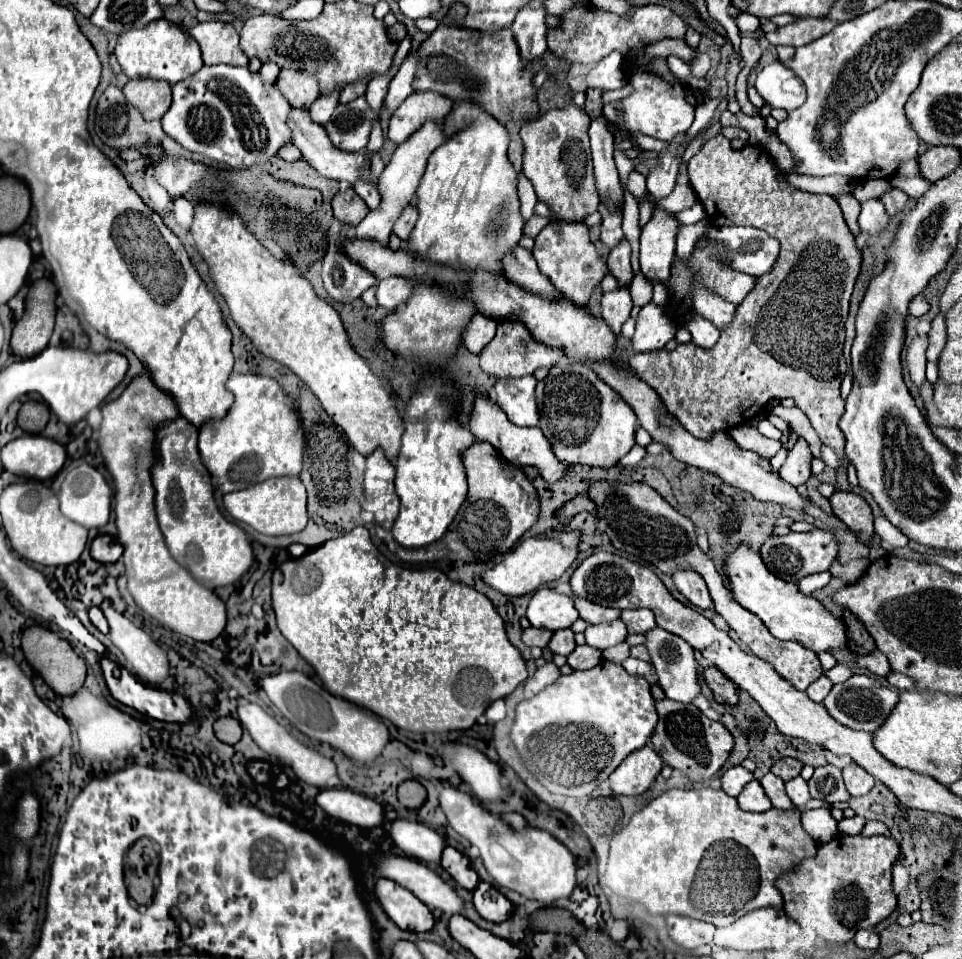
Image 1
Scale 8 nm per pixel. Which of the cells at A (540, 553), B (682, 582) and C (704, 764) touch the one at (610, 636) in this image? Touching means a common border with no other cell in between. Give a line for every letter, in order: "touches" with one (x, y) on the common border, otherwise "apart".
A: apart
B: apart
C: apart

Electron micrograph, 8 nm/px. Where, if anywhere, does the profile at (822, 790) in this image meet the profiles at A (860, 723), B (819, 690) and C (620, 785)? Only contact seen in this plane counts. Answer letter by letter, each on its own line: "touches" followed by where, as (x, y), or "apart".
A: apart
B: apart
C: apart

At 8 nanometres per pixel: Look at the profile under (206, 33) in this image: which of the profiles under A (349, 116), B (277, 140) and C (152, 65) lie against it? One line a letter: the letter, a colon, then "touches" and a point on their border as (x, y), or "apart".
A: apart
B: touches (226, 64)
C: touches (198, 45)

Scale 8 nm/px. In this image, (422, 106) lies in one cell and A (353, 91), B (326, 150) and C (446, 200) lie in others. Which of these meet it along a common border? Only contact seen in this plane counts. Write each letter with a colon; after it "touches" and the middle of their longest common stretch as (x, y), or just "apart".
A: apart
B: apart
C: touches (450, 110)

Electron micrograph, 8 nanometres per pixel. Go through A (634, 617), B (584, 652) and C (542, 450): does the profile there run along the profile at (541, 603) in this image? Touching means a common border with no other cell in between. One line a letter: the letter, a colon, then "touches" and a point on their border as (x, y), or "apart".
A: apart
B: apart
C: apart

